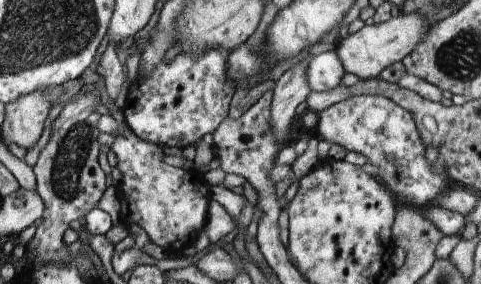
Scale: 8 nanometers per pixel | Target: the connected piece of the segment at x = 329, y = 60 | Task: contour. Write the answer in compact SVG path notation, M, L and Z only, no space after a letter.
M335 50L324 52L311 58L307 67L307 79L313 92L331 91L339 87L345 75L343 63Z

